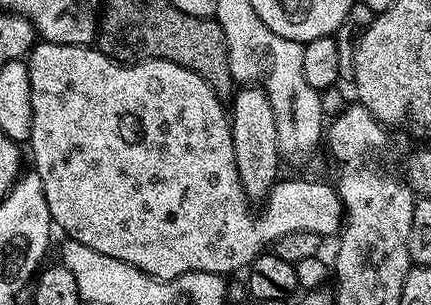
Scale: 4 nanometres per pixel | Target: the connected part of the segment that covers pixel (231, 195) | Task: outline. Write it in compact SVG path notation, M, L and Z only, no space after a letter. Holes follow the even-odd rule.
M45 41L35 42L25 60L28 77L32 85L32 133L28 150L34 154L32 169L44 184L44 201L48 201L50 222L55 228L63 231L63 236L80 241L80 245L88 245L96 253L104 253L108 257L116 257L116 261L124 261L154 279L169 280L179 278L181 274L202 270L230 277L233 271L245 272L257 255L263 254L271 245L286 234L314 233L323 237L337 236L344 226L344 212L337 190L326 183L317 183L314 179L286 179L275 182L274 187L261 204L262 212L254 215L251 200L246 198L240 185L240 173L236 173L236 157L232 153L232 137L230 136L230 120L223 100L215 91L194 72L182 68L172 61L163 59L146 59L142 63L131 62L130 67L109 59L102 51L93 51L93 46L76 44L58 44ZM110 143L127 143L134 151L110 151Z

